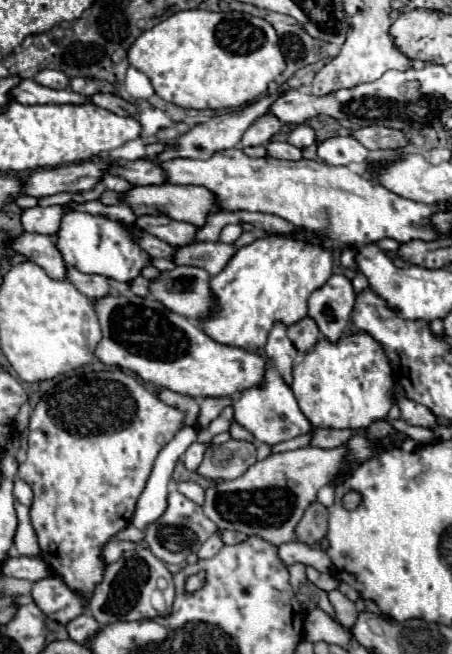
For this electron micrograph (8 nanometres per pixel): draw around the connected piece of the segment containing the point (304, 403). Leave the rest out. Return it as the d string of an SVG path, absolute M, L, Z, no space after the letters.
M368 334L344 336L340 342L332 344L320 340L314 346L314 352L306 354L302 364L294 368L292 392L298 400L302 414L310 420L312 428L350 428L366 430L378 420L386 420L397 432L408 436L420 444L428 444L435 437L432 429L412 426L404 420L390 421L388 410L394 404L394 382L390 376L390 364L384 356L382 346Z

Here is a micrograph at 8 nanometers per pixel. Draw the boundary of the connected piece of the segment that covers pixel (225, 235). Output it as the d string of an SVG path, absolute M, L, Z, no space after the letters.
M234 224L234 226L226 226L226 228L222 230L222 234L220 234L220 242L232 244L232 242L236 242L236 240L240 238L240 234L242 234L242 226L240 226L240 224Z

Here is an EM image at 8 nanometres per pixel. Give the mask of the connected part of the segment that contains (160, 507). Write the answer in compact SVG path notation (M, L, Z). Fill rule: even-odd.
M184 426L166 448L156 458L156 464L152 468L152 474L146 482L146 488L136 504L136 512L132 518L132 524L140 530L154 524L168 506L168 484L172 480L172 470L178 458L186 452L186 448L196 442L198 432L190 426Z

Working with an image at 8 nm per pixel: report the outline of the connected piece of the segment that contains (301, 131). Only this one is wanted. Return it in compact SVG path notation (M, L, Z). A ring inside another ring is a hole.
M300 124L300 126L296 126L296 128L290 132L290 136L288 136L288 144L292 144L292 146L304 150L304 148L316 144L316 132L314 132L310 126Z

